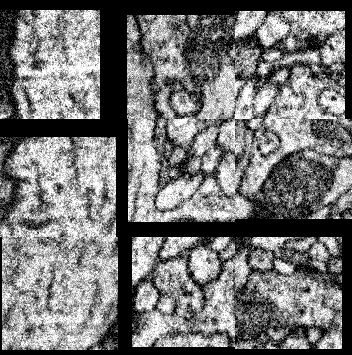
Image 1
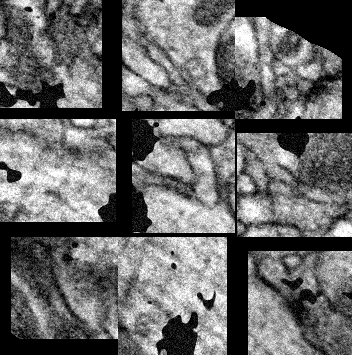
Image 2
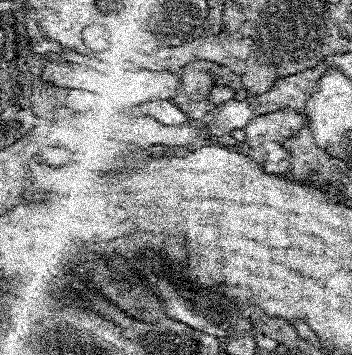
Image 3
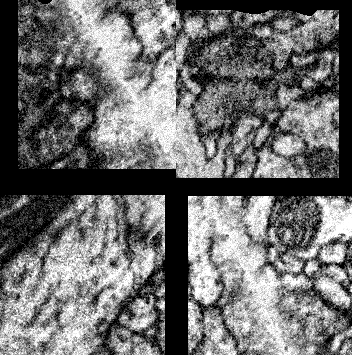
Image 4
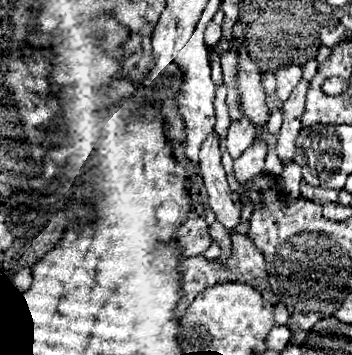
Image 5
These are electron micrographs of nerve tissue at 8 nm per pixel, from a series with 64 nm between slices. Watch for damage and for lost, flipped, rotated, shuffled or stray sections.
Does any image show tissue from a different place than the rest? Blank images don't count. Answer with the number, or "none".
none

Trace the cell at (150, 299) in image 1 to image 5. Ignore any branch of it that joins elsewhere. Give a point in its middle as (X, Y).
(194, 235)

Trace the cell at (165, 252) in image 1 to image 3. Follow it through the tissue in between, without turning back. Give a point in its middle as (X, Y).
(203, 112)

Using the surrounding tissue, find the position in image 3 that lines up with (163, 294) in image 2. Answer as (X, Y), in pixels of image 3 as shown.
(220, 238)

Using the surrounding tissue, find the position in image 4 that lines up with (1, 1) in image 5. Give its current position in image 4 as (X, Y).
(22, 4)

